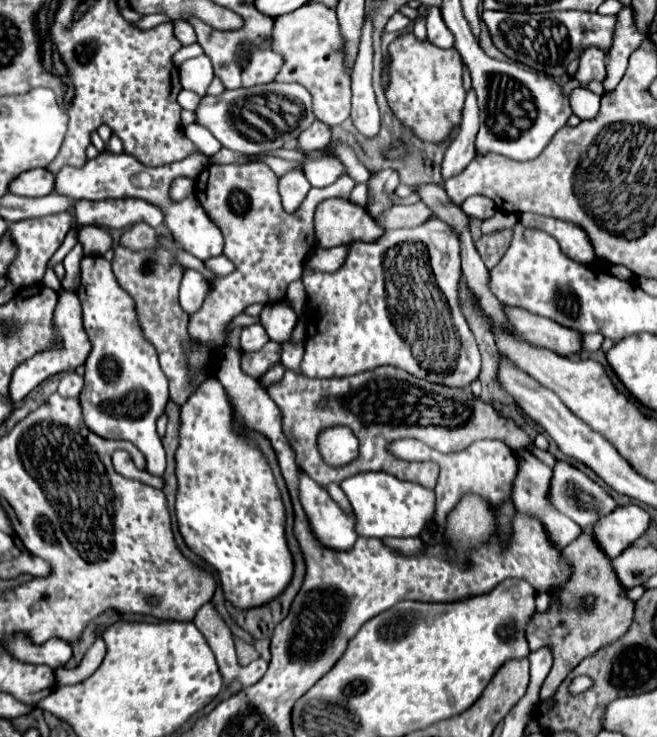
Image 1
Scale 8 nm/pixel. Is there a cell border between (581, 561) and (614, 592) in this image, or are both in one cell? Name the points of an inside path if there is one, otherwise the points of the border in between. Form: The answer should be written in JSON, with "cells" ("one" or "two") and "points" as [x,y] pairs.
{"cells":"one","points":[[594,561]]}

